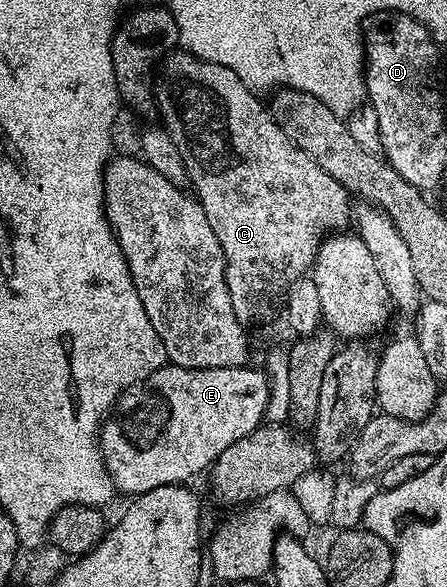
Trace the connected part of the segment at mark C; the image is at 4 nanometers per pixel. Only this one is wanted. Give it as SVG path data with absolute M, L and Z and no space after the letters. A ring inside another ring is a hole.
M177 49L165 55L159 64L158 82L154 87L155 110L157 112L160 110L160 115L164 118L162 126L171 134L174 145L186 165L189 184L193 190L196 189L194 193L198 198L200 208L206 213L206 221L210 221L210 229L214 229L214 237L218 237L218 245L222 247L226 289L230 293L230 305L234 305L234 317L238 317L238 321L249 328L256 327L259 323L268 323L276 314L279 316L283 312L284 304L288 301L288 291L299 279L305 278L311 272L321 243L329 235L343 232L347 228L344 226L347 223L349 226L354 215L353 204L351 202L348 204L349 191L342 185L338 185L338 181L334 181L334 177L330 177L330 173L326 173L322 165L310 161L310 157L306 157L306 153L302 153L302 149L298 149L298 145L294 145L294 141L290 141L290 137L282 133L280 126L266 110L265 104L263 107L256 99L259 99L257 92L249 89L238 77L238 73L226 69L226 65L214 65L210 61L202 61L183 49Z

